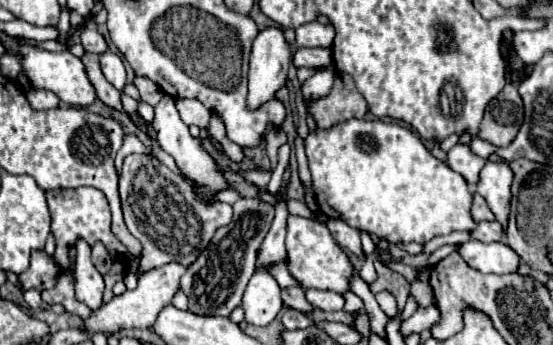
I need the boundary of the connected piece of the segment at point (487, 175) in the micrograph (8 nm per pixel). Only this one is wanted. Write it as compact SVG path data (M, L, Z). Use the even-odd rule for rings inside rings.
M486 162L486 166L480 172L480 180L476 184L476 192L482 194L490 206L490 210L496 214L496 220L506 226L508 224L508 212L510 212L510 186L512 186L512 168L508 162Z

